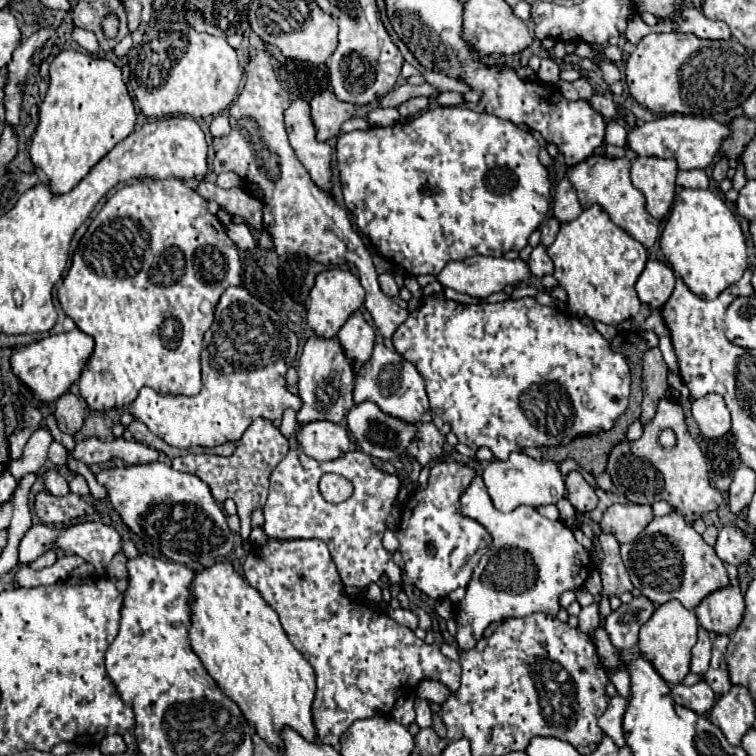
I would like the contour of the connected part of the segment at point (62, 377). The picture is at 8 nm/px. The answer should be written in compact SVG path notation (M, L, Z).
M73 329L67 333L45 337L29 347L21 347L17 353L11 355L11 369L31 389L37 401L53 403L61 395L65 395L73 383L79 381L81 371L85 369L93 353L93 347L95 341L87 333L83 333L81 329Z

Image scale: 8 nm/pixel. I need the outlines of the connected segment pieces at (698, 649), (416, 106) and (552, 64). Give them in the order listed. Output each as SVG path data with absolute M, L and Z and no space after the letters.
M699 627L699 639L697 645L693 647L691 653L691 671L693 673L705 673L709 667L709 659L711 659L711 633L705 631L703 627Z
M415 97L415 99L409 99L409 101L401 103L399 105L399 113L401 113L403 119L409 119L409 117L421 113L427 107L429 107L429 97Z
M547 57L547 59L541 61L541 69L539 69L537 77L539 77L543 83L553 83L553 85L555 85L555 83L559 81L559 73L561 73L559 63L557 63L555 59Z

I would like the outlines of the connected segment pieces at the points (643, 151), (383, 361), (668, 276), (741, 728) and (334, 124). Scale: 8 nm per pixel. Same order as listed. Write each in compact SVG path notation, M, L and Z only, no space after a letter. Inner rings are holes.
M663 115L651 123L635 127L629 133L629 149L637 155L653 155L661 159L675 159L679 169L707 169L713 165L723 141L731 135L727 123L695 115Z
M383 343L375 345L371 359L365 363L361 375L357 375L355 381L355 403L361 403L365 399L377 403L387 415L397 415L399 419L405 419L409 423L419 423L421 415L429 411L429 399L419 371L397 351L385 347Z
M649 259L645 271L641 273L635 289L641 303L647 303L651 309L663 309L669 301L675 287L675 273L671 267Z
M733 685L731 691L721 695L713 705L709 719L723 731L731 745L739 745L755 719L755 701L751 691L745 685Z
M323 91L311 99L311 119L317 127L317 139L327 141L337 137L341 125L351 119L355 107L351 103L341 103L333 91Z

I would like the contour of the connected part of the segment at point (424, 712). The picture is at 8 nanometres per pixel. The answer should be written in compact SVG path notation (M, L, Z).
M417 699L415 701L415 713L417 713L417 719L415 723L423 729L423 727L431 727L431 709L429 709L429 703L423 701L423 699Z

